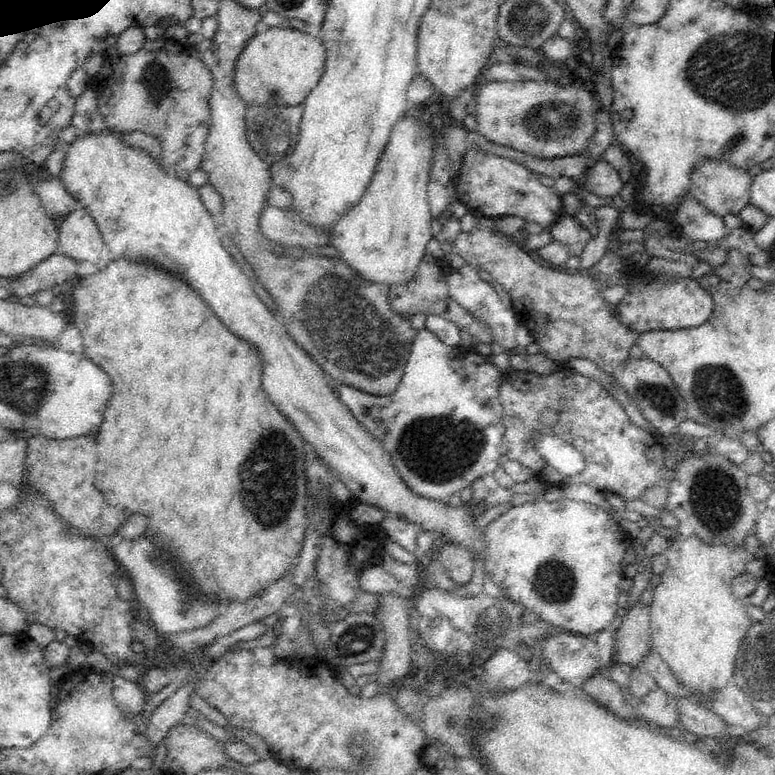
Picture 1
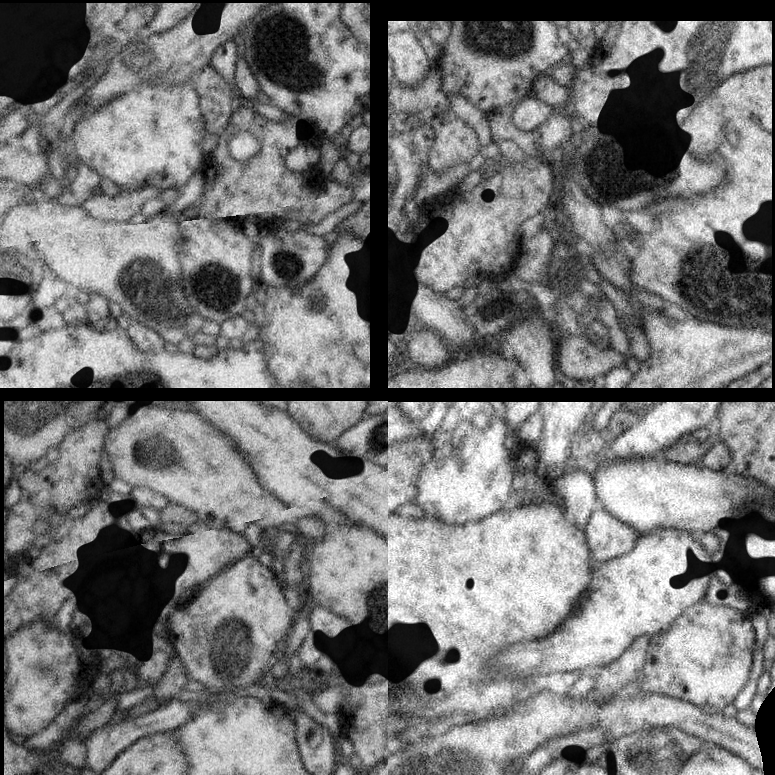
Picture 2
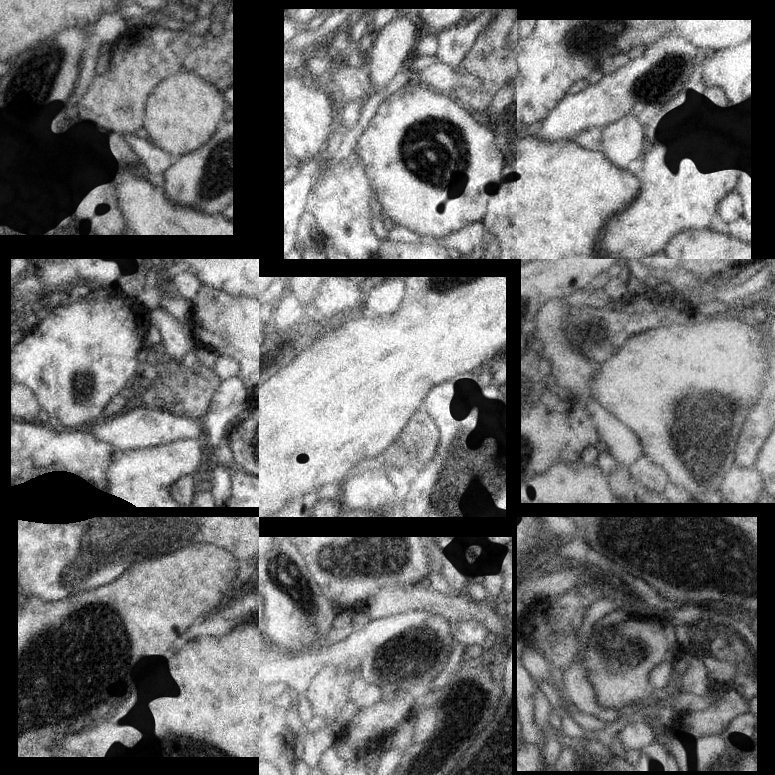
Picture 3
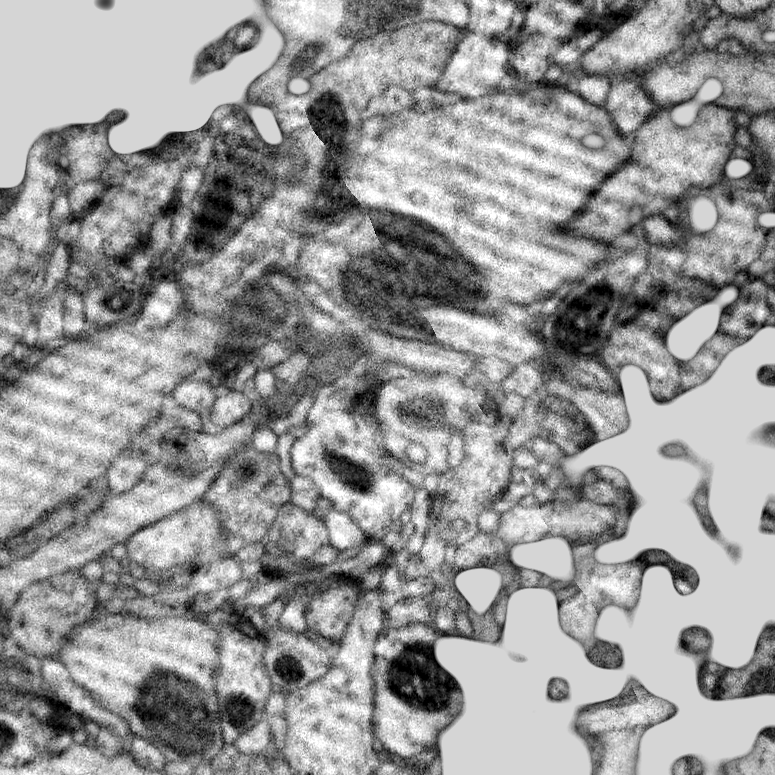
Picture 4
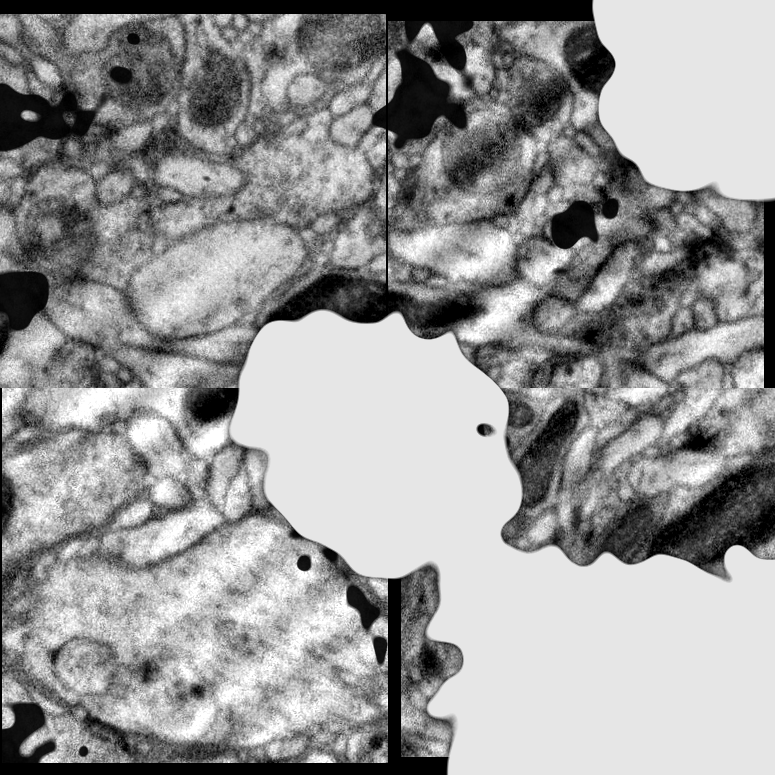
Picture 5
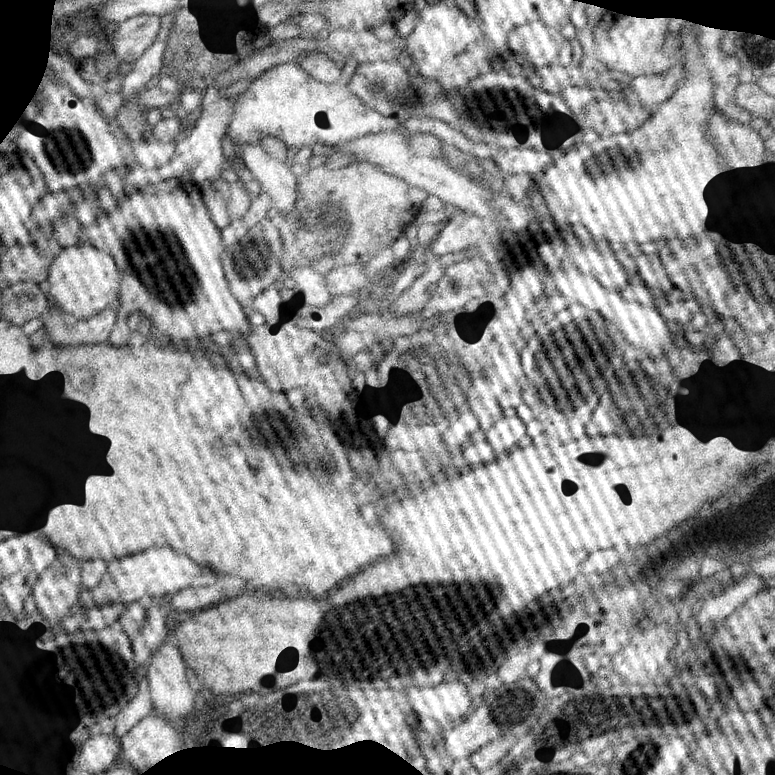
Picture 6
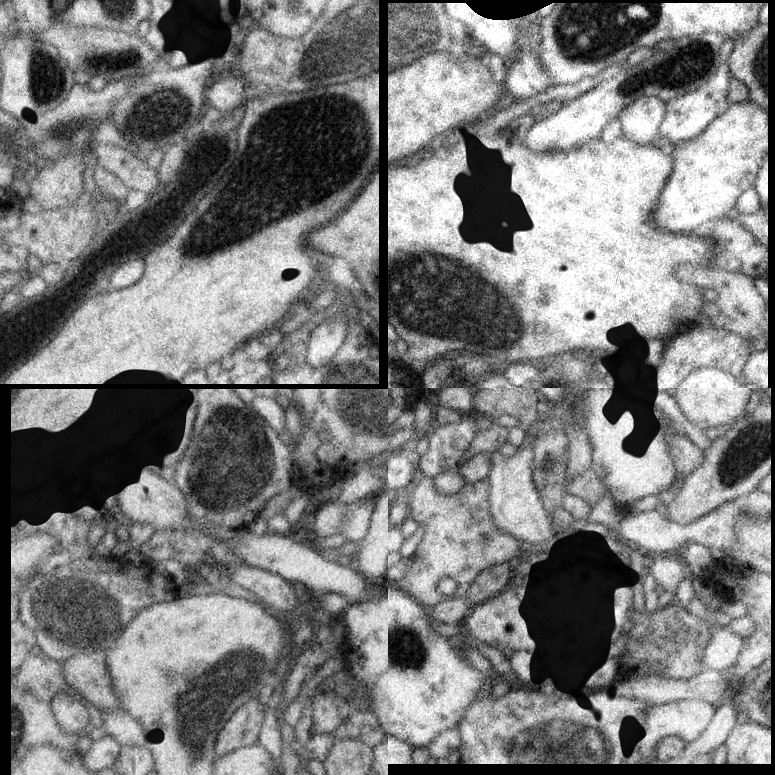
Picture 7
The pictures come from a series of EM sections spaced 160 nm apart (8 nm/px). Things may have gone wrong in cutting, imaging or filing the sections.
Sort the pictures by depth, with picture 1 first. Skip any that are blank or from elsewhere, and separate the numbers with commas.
1, 2, 4, 3, 7, 6, 5

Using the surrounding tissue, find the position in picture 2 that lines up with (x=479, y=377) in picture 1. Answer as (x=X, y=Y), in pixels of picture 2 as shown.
(x=336, y=97)

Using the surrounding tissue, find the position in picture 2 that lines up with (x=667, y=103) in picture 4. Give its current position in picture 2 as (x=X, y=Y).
(x=658, y=527)

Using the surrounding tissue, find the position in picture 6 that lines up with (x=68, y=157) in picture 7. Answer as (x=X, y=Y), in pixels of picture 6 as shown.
(x=624, y=691)

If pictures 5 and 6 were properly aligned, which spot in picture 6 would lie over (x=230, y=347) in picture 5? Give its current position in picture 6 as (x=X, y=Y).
(x=629, y=110)

